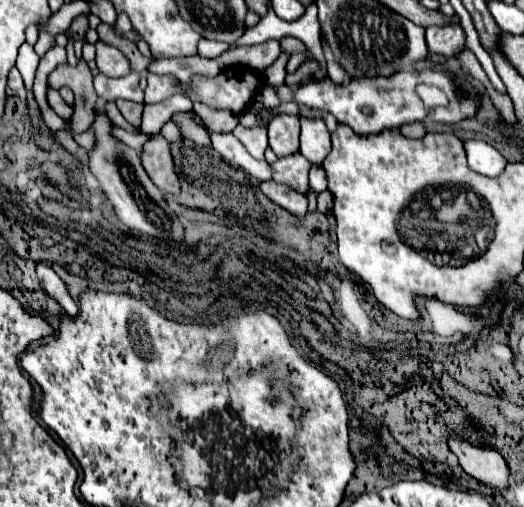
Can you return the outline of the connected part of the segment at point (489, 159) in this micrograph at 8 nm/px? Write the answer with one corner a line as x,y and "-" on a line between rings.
465,141
465,153
467,153
467,163
473,171
489,177
499,177
505,171
507,159
489,143
485,141

